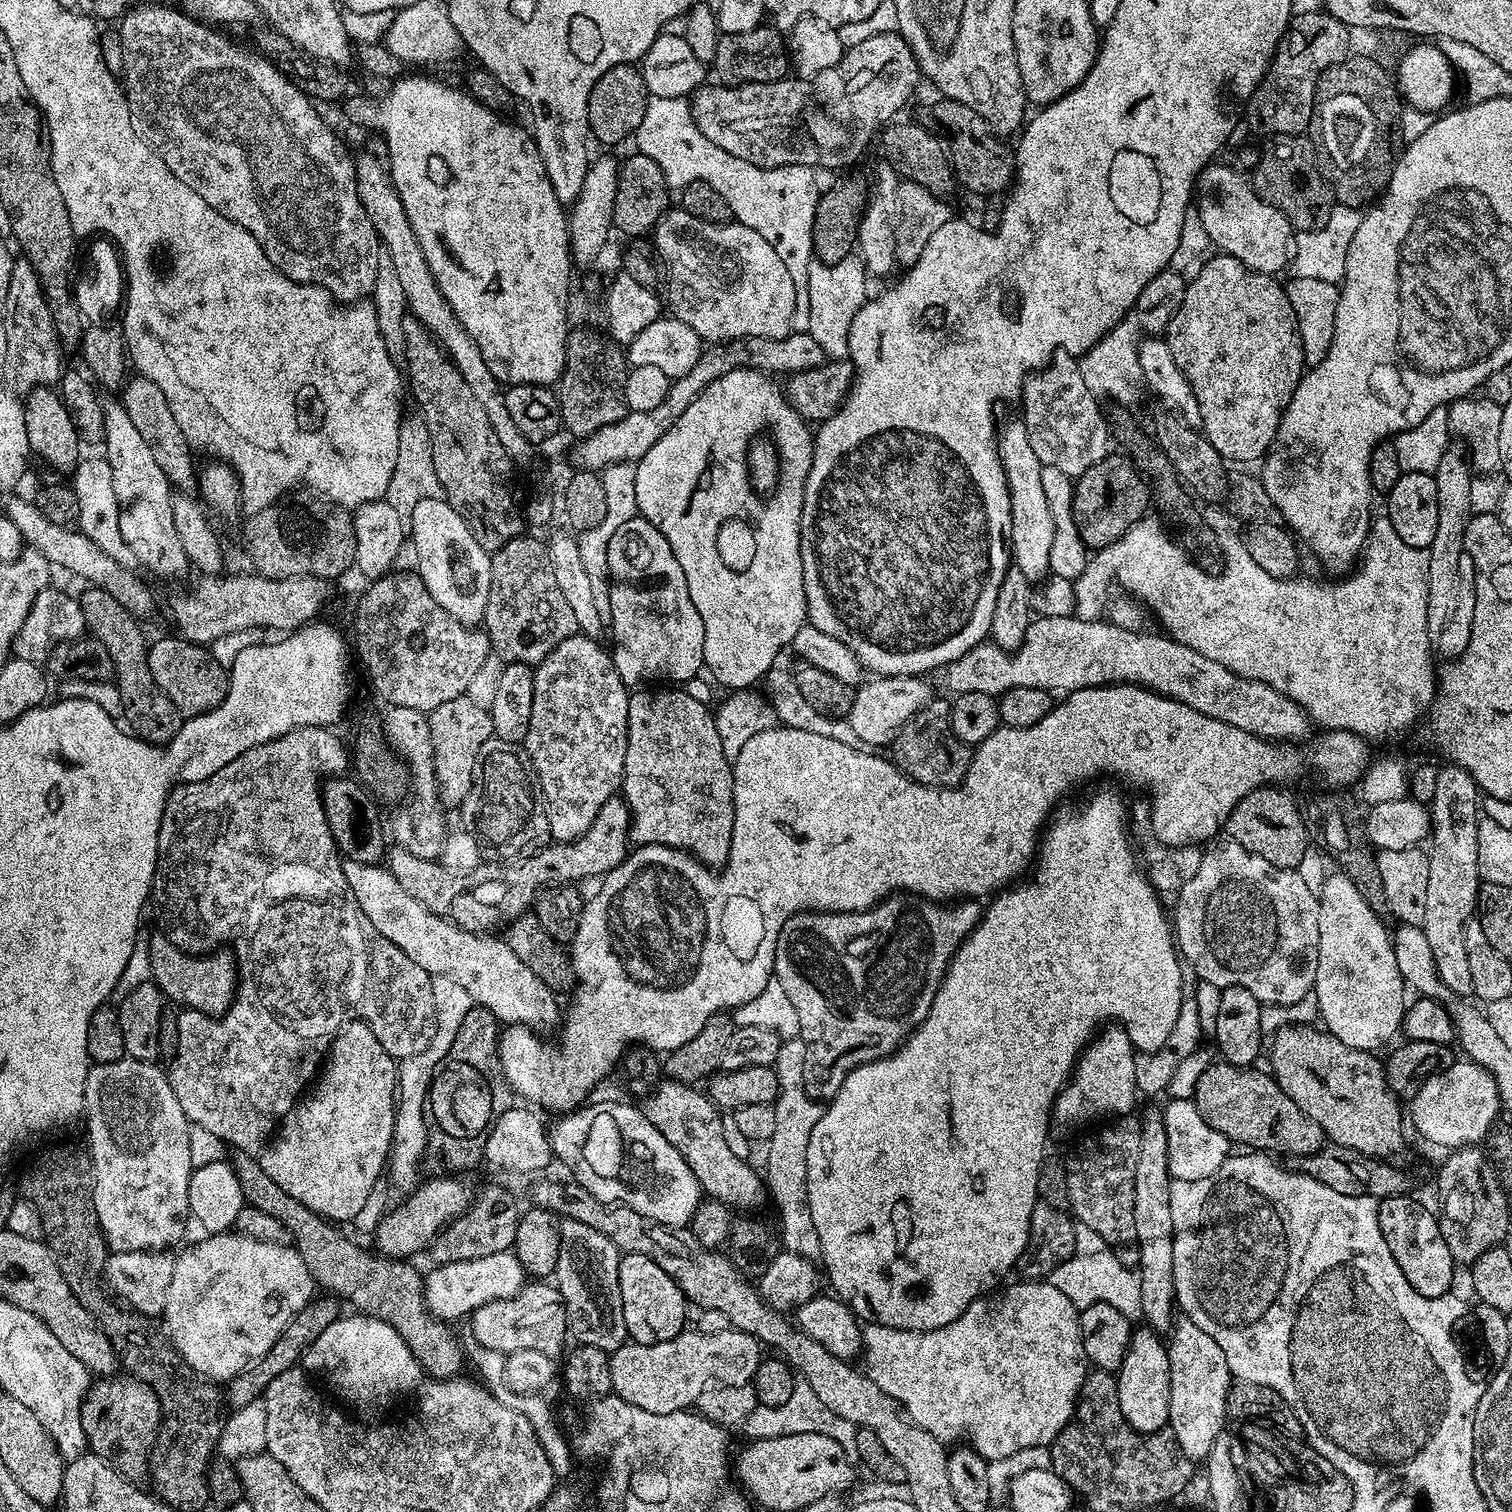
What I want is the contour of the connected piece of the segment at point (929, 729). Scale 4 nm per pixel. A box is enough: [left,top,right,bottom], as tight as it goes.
[890,696,972,788]

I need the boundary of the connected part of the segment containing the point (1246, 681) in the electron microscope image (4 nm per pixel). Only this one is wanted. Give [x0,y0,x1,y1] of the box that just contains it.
[942,614,1314,742]

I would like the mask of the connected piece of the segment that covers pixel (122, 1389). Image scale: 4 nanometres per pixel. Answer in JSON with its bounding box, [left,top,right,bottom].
[80,1374,162,1482]

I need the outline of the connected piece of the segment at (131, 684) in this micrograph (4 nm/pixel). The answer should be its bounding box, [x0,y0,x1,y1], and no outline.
[78,586,182,744]

